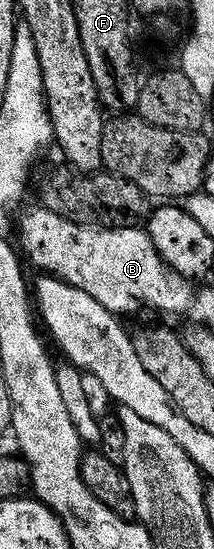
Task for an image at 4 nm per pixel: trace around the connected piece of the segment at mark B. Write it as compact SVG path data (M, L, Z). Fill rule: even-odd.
M44 206L27 211L19 220L20 249L44 273L72 284L95 297L118 316L143 304L165 312L188 311L195 297L188 281L173 273L142 227L115 229L86 226Z

